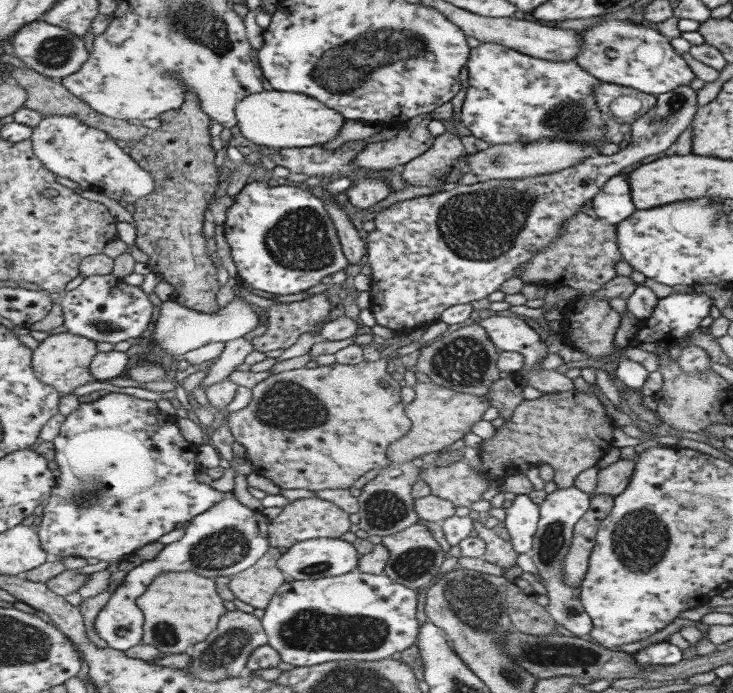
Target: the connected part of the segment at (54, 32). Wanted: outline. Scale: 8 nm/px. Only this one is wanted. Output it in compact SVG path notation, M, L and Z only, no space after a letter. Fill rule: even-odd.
M44 20L22 26L18 32L14 32L14 36L10 36L10 43L14 48L14 54L28 68L55 80L74 74L89 57L83 36L70 33L68 29Z

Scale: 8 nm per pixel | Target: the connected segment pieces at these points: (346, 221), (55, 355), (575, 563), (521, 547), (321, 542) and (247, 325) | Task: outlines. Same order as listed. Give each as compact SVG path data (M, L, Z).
M326 195L322 196L325 198L325 211L330 215L336 227L343 254L350 264L358 264L362 257L367 254L364 236L356 229L350 216L342 210L340 204L331 202Z
M70 332L49 335L32 352L32 370L38 380L54 387L62 395L72 394L78 386L96 382L90 373L90 362L98 354L96 341Z
M610 494L594 495L590 500L589 509L574 526L572 544L564 557L562 567L564 582L572 585L572 588L578 588L584 580L598 527L612 510L615 497Z
M516 494L510 507L506 508L504 524L511 536L514 550L529 554L539 521L539 506L528 495Z
M311 538L302 540L291 546L288 551L278 559L277 565L280 570L294 580L318 580L340 576L357 570L360 553L353 543L338 538Z
M240 297L228 302L224 308L206 314L190 310L190 308L178 304L174 299L169 299L162 302L160 306L159 317L151 335L152 344L148 346L157 345L174 358L189 350L206 346L210 342L228 342L228 340L242 338L260 324L262 324L262 315L256 313L254 305Z

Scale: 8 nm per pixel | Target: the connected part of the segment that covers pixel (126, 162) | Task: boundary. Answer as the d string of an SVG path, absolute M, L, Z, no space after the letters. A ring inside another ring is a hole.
M48 115L33 128L30 138L34 155L57 176L78 183L84 191L95 191L130 205L154 191L154 180L126 154L122 144L102 130L86 126L70 115Z

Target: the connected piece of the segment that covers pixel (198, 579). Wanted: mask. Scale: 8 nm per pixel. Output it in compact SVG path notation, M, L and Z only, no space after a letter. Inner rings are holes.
M166 571L158 574L136 600L136 604L144 616L142 644L156 646L162 656L182 654L192 646L203 644L227 612L214 579L192 571Z

